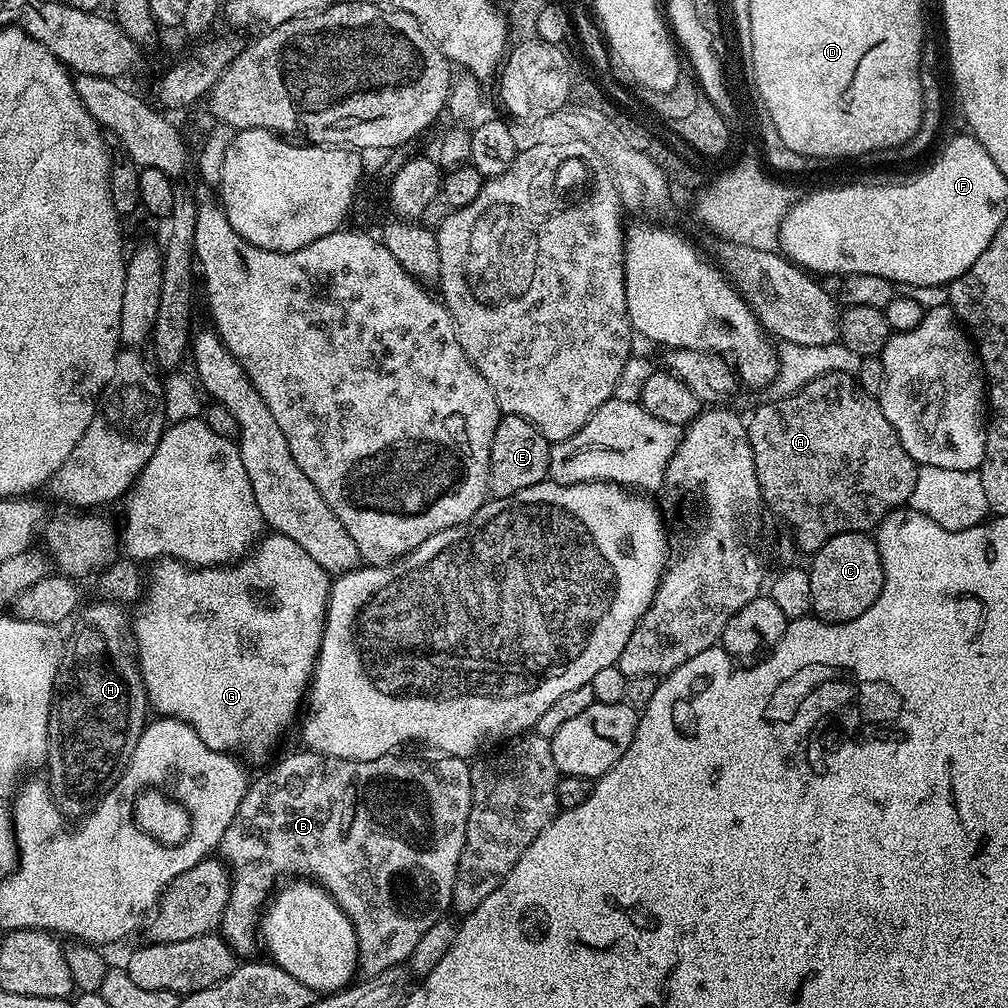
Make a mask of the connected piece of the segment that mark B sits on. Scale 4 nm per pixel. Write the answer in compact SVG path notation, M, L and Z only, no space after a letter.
M299 750L293 756L280 760L269 772L253 779L248 785L246 794L238 806L238 814L234 814L234 822L226 830L218 849L219 855L226 861L226 867L232 882L232 892L227 900L226 910L221 920L220 934L237 955L250 953L258 946L257 928L262 909L269 899L270 893L277 887L276 876L284 878L307 878L332 895L334 902L346 915L356 931L356 950L358 968L365 977L382 974L382 970L401 967L414 954L414 946L418 946L422 934L434 926L434 922L445 919L452 908L452 887L456 881L458 858L464 849L466 838L466 822L470 818L470 764L467 759L458 756L444 756L440 760L411 760L408 756L389 754L379 756L376 760L343 760L333 756L323 756L320 752Z

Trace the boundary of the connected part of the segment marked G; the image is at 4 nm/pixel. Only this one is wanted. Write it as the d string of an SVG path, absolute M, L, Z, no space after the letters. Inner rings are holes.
M268 534L263 537L253 547L252 551L244 557L243 560L239 561L235 566L217 566L214 568L198 568L195 566L189 566L184 563L183 560L173 560L171 558L160 558L151 565L152 568L152 577L150 575L146 580L146 591L143 593L142 599L139 601L136 616L134 612L134 619L130 624L130 636L134 641L134 651L136 653L136 659L140 666L140 673L144 679L144 689L148 692L148 703L150 705L151 711L153 713L159 714L164 718L175 718L177 720L184 720L187 722L194 731L198 734L201 744L205 744L207 748L213 749L215 753L218 754L232 754L237 750L235 748L241 748L244 752L264 752L288 727L295 725L298 720L298 713L301 711L302 705L306 700L306 693L308 690L308 685L312 678L312 669L316 666L316 659L320 653L320 636L324 632L324 619L326 618L326 610L328 609L328 589L330 587L330 576L329 573L325 572L322 566L314 562L314 559L310 558L310 554L298 546L298 544L292 541L286 536L279 534Z

